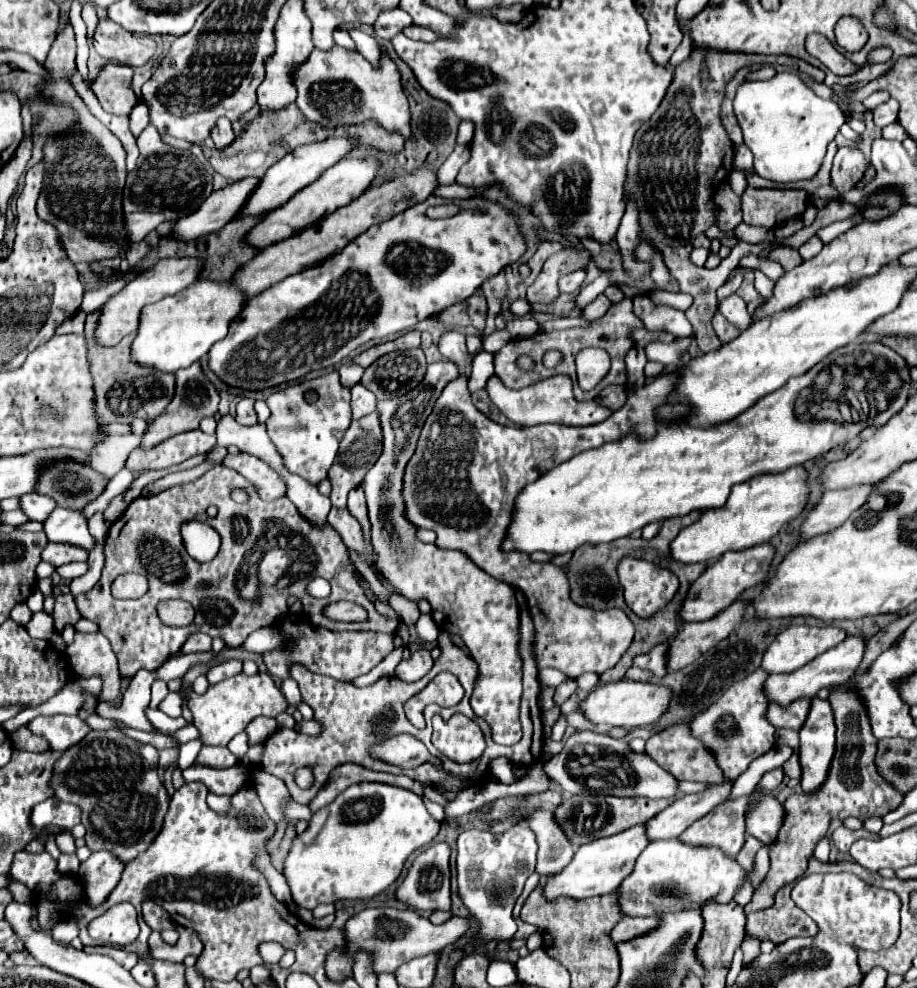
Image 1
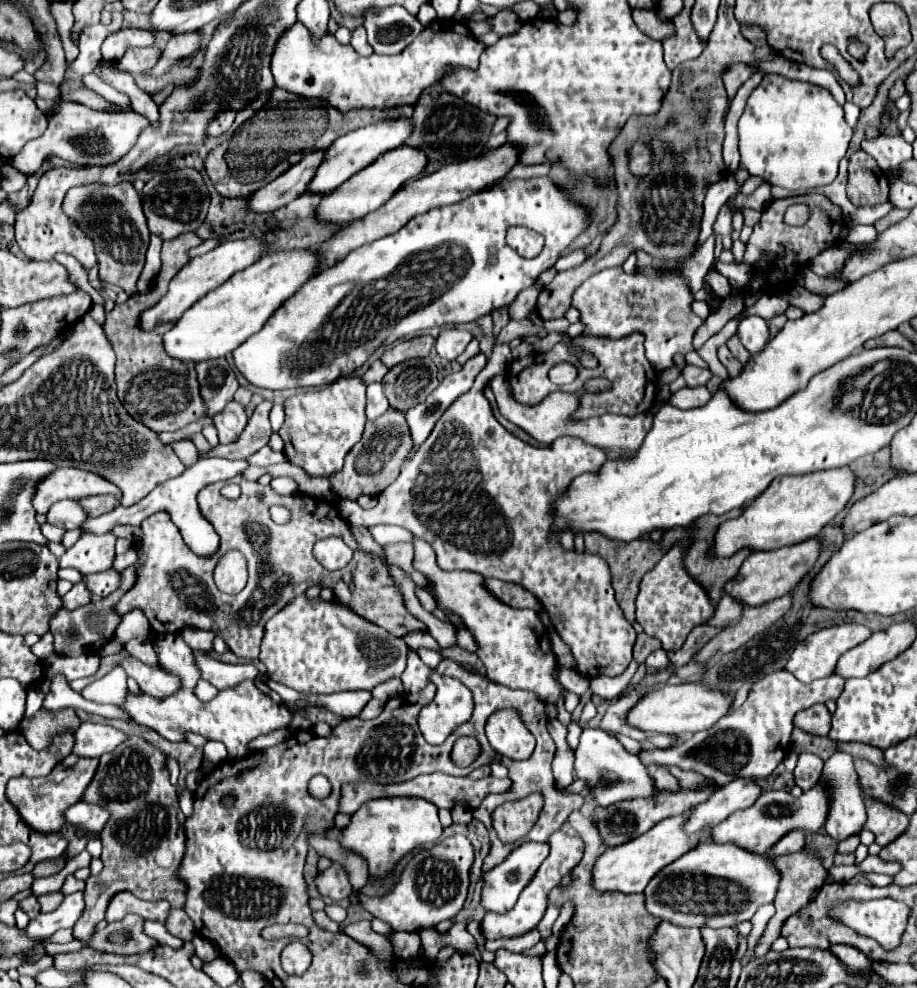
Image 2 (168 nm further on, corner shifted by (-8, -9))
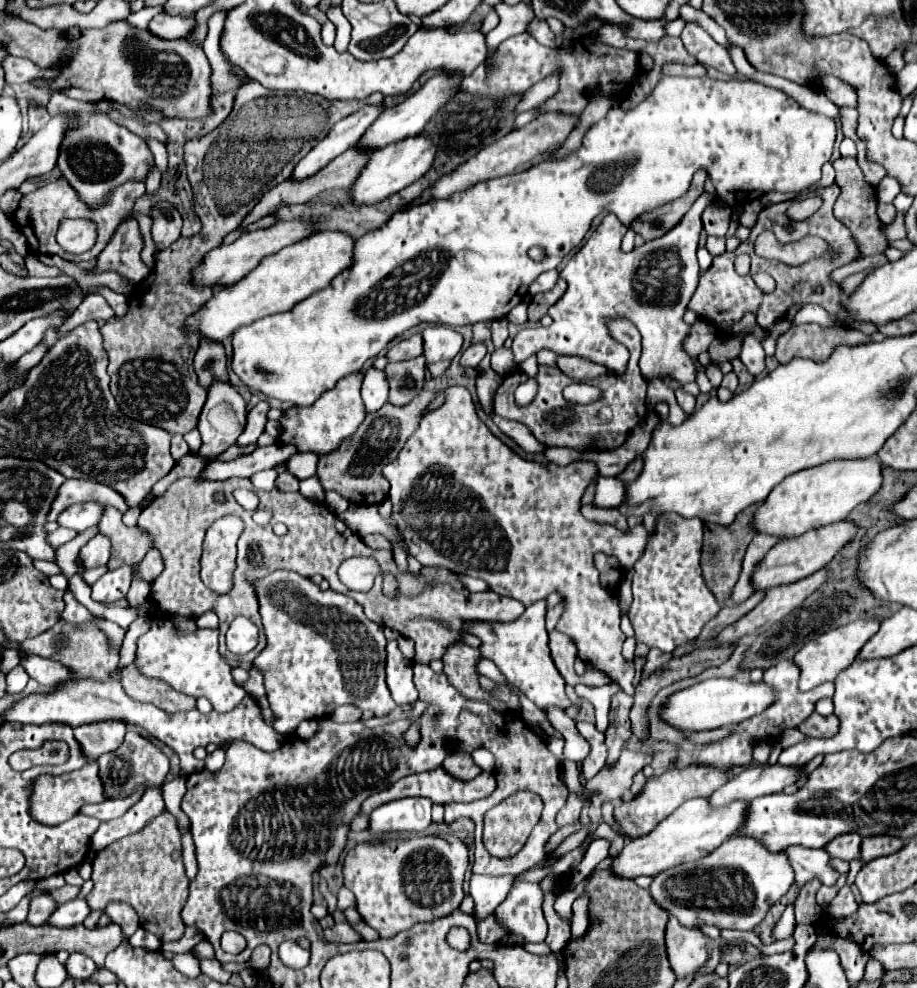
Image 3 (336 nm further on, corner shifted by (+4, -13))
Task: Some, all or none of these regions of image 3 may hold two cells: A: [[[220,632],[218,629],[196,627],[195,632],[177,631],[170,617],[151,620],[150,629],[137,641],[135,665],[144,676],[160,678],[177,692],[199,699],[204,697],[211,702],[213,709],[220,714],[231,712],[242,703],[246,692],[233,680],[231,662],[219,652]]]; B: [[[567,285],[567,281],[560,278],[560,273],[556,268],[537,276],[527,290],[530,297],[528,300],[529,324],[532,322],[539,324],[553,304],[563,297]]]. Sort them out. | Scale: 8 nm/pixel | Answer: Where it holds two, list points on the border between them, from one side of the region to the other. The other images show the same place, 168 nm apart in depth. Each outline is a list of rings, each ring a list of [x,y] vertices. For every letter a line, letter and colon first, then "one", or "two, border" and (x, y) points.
A: one
B: two, border (559, 276), (552, 288), (535, 293), (530, 298)

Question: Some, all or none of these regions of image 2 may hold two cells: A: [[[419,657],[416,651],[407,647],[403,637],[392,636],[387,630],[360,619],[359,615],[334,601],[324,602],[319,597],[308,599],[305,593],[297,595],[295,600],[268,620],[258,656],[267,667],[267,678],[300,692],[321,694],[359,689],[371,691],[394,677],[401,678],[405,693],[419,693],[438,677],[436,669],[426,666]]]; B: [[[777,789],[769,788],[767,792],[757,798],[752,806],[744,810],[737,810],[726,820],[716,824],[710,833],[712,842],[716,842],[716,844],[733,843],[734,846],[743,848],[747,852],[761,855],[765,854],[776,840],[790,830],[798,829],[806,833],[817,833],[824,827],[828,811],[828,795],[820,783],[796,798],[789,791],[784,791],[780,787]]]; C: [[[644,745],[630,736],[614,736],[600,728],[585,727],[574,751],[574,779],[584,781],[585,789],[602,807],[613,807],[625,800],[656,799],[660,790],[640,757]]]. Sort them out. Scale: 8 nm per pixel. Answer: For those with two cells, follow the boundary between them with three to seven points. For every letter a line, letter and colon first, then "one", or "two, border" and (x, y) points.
A: two, border (410, 650), (407, 653), (405, 667), (400, 676)
B: one
C: two, border (615, 736), (629, 752), (639, 755)

